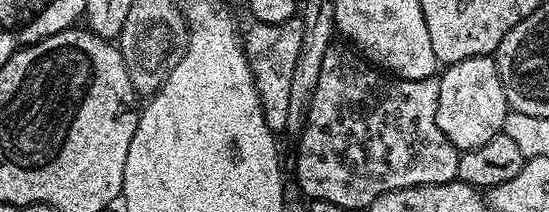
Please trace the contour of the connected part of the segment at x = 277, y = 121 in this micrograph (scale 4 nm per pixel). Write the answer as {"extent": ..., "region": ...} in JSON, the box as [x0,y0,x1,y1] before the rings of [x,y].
{"extent":[243,16,304,132],"region":[[[297,16],[282,24],[256,22],[243,35],[244,55],[250,64],[250,72],[260,93],[260,103],[266,116],[266,124],[274,132],[286,131],[286,115],[290,109],[290,84],[294,68],[298,65],[298,52],[302,48],[304,19]]]}

